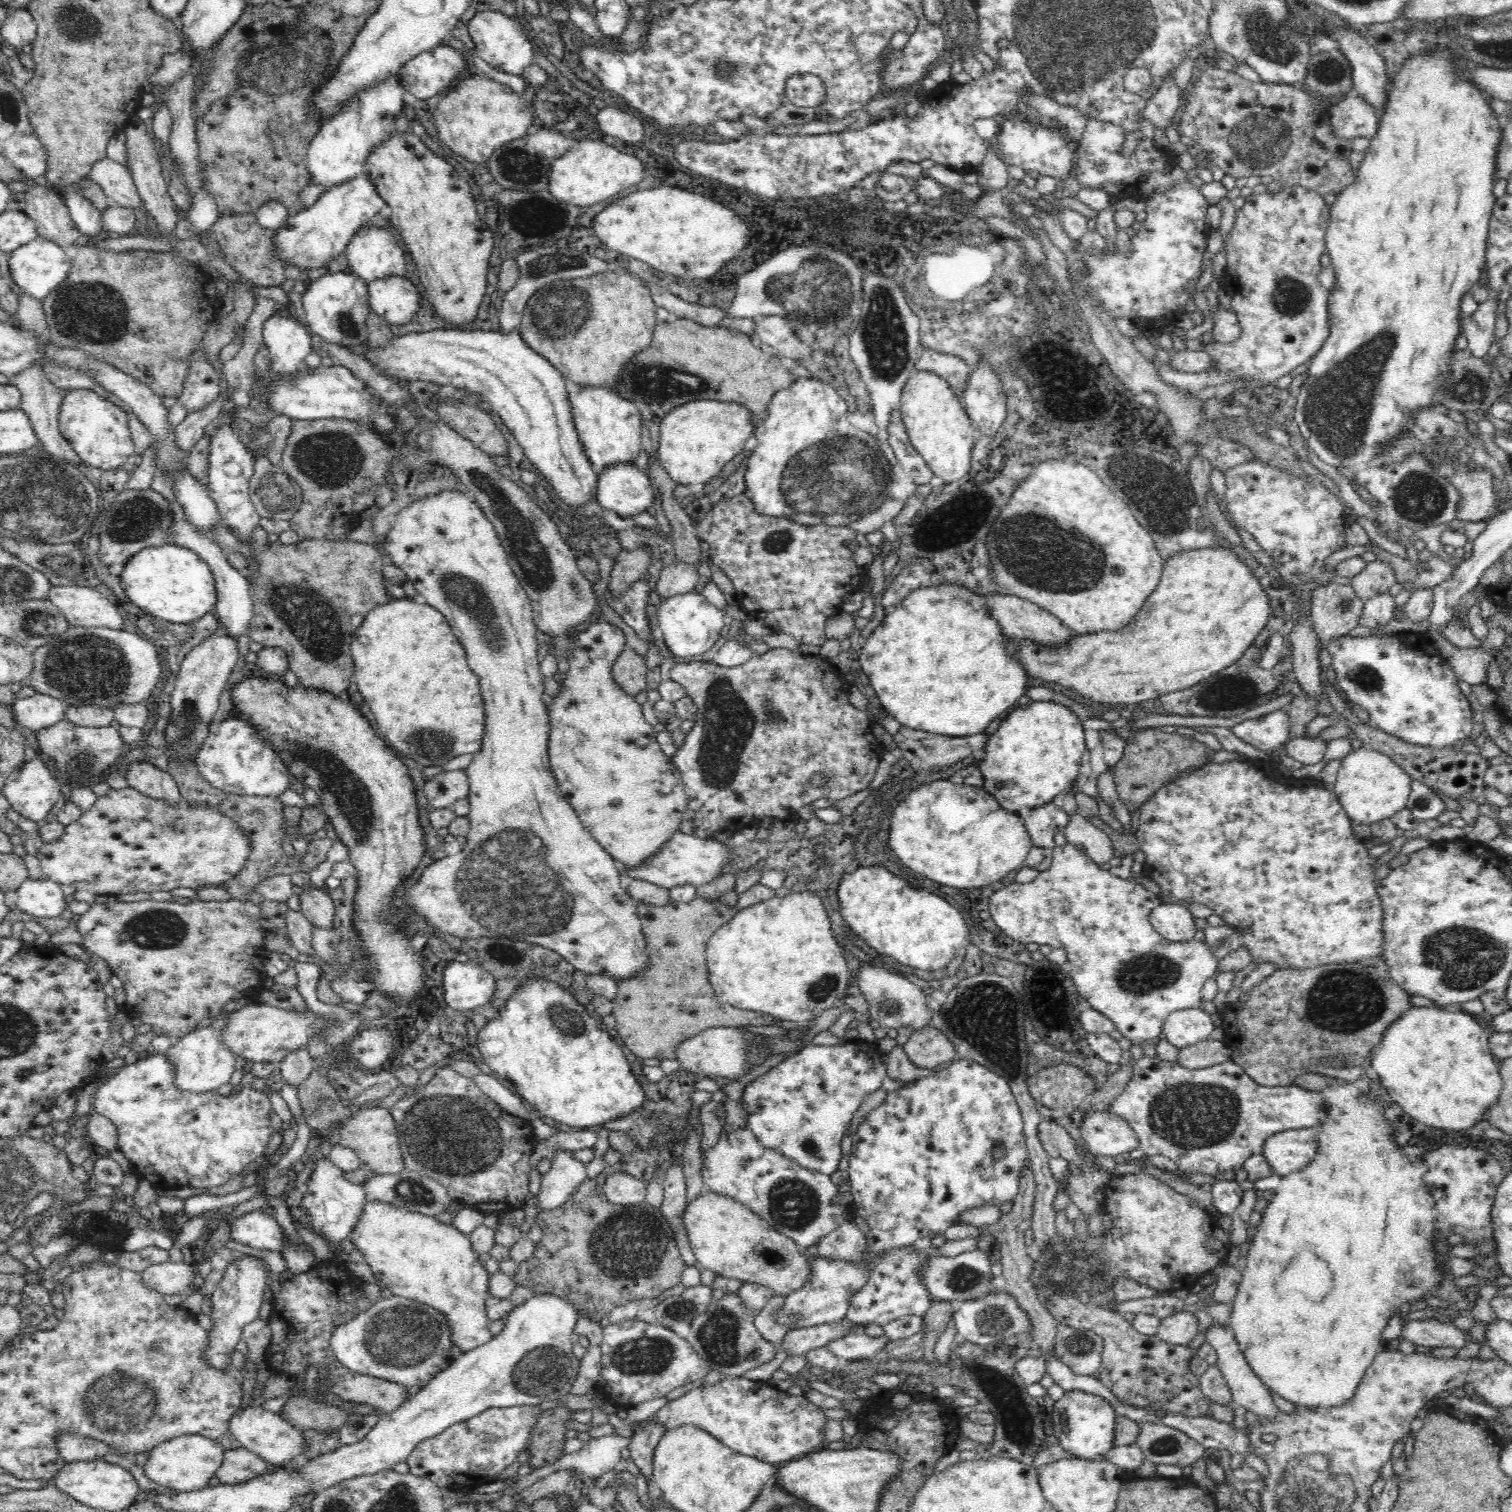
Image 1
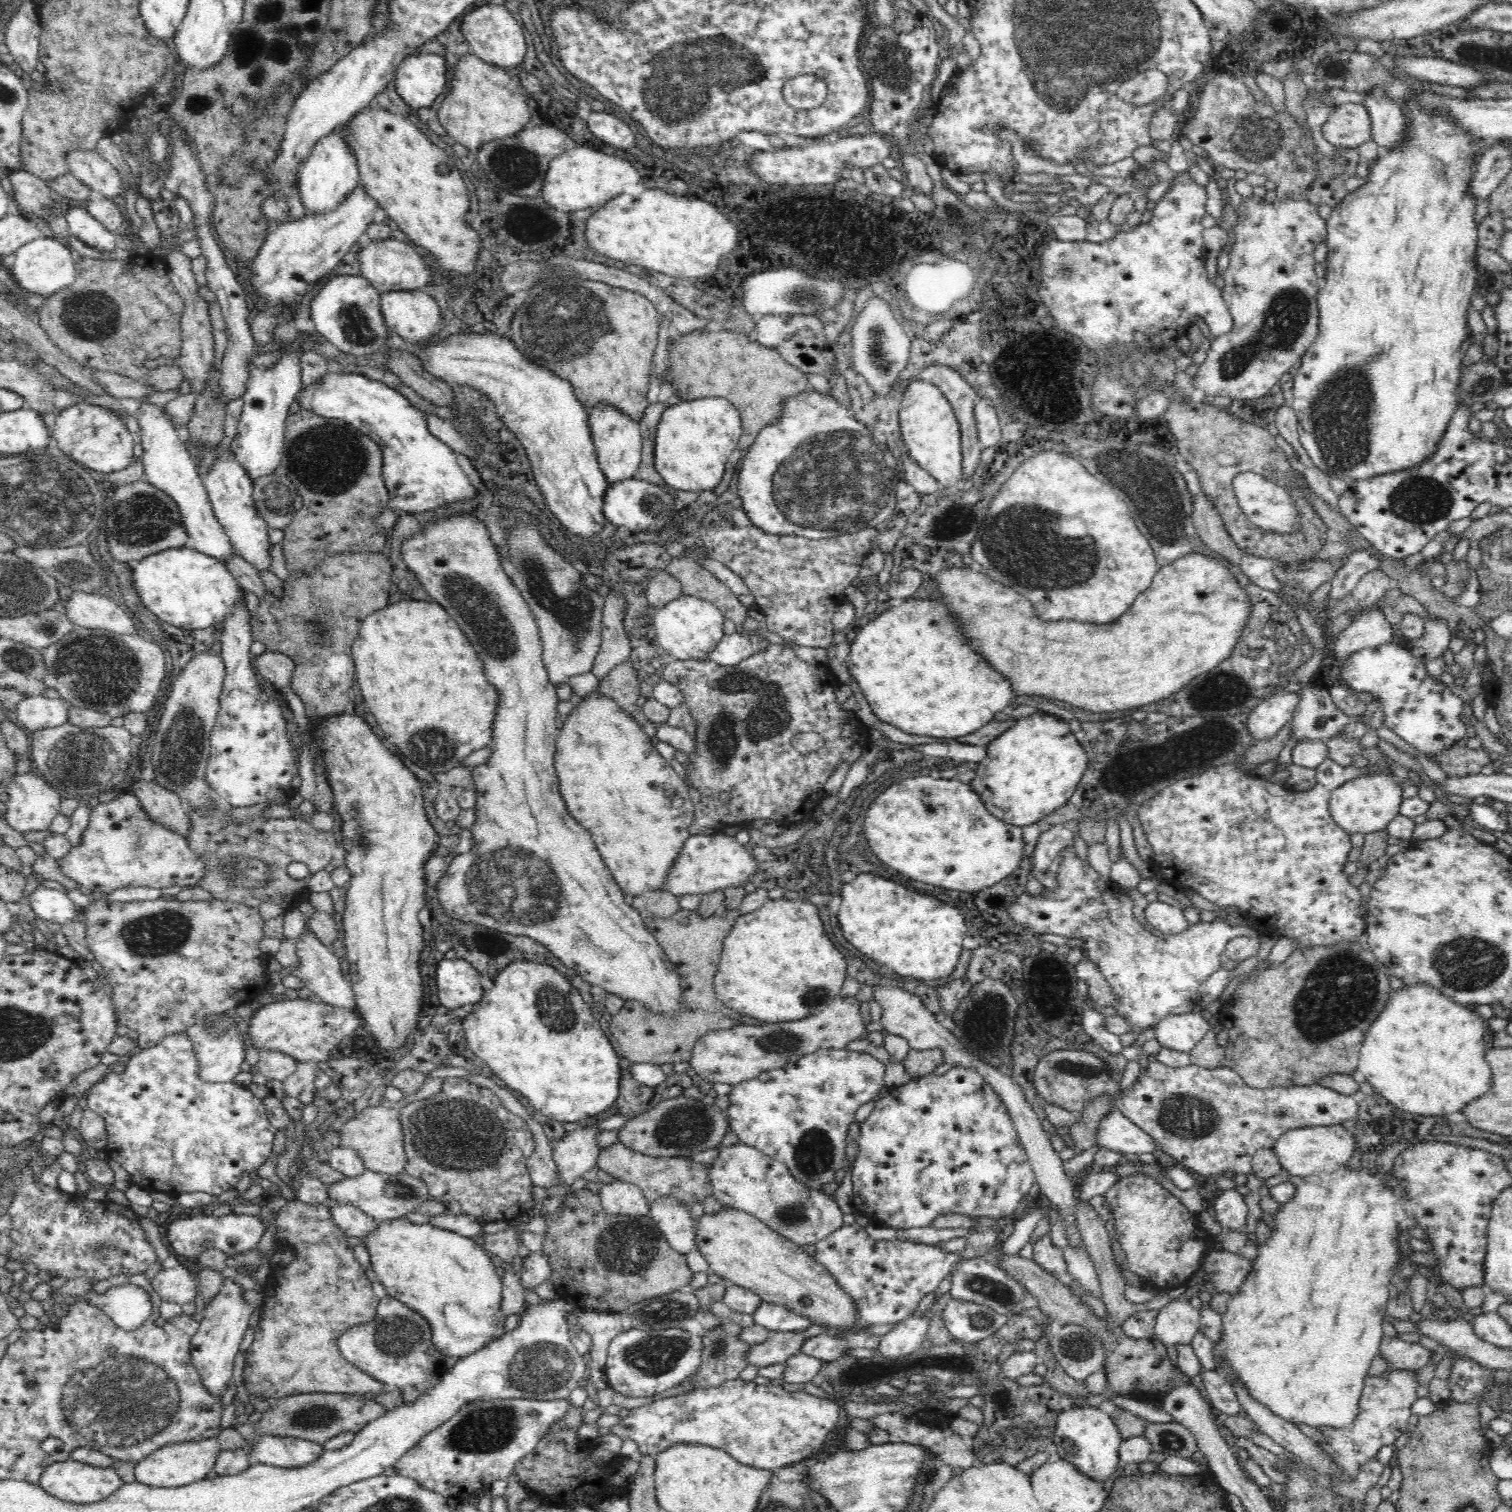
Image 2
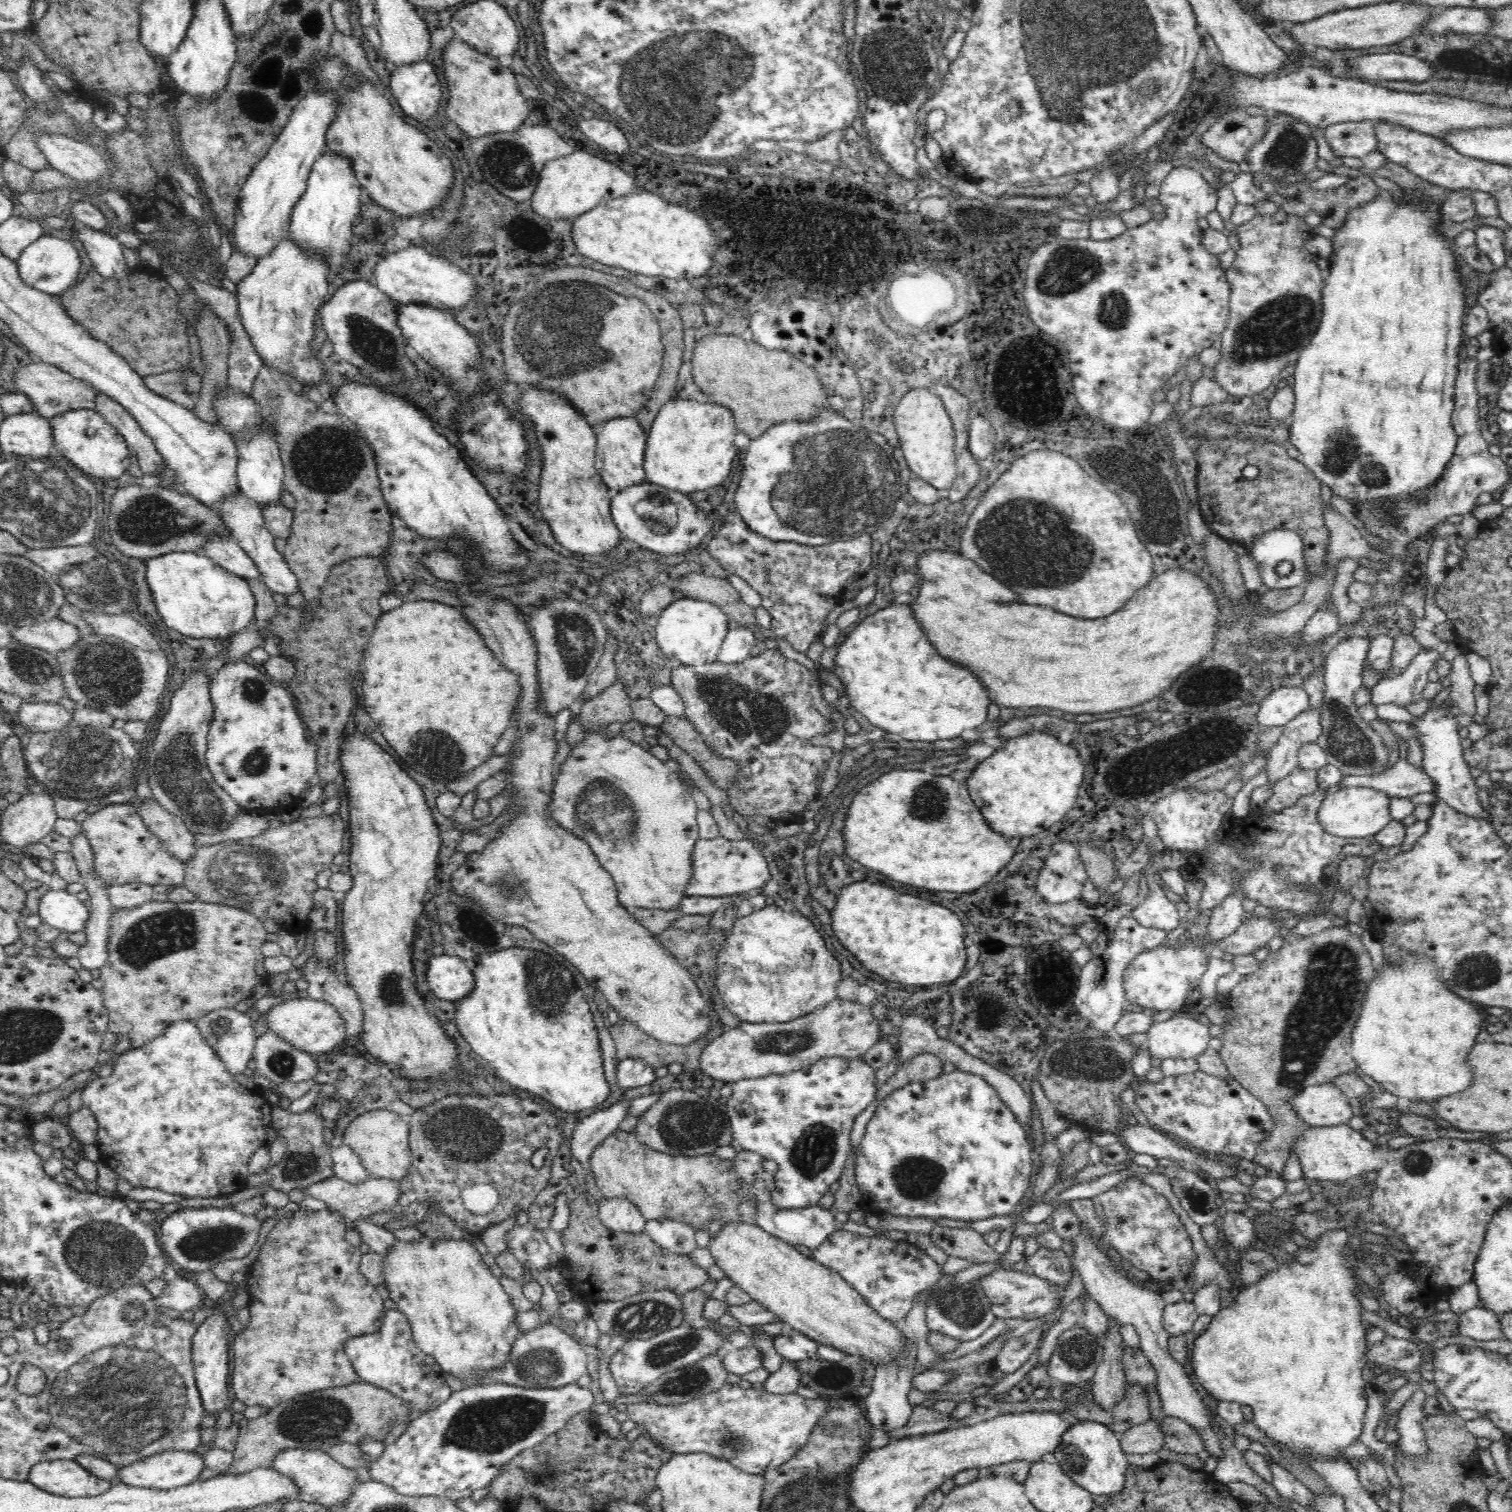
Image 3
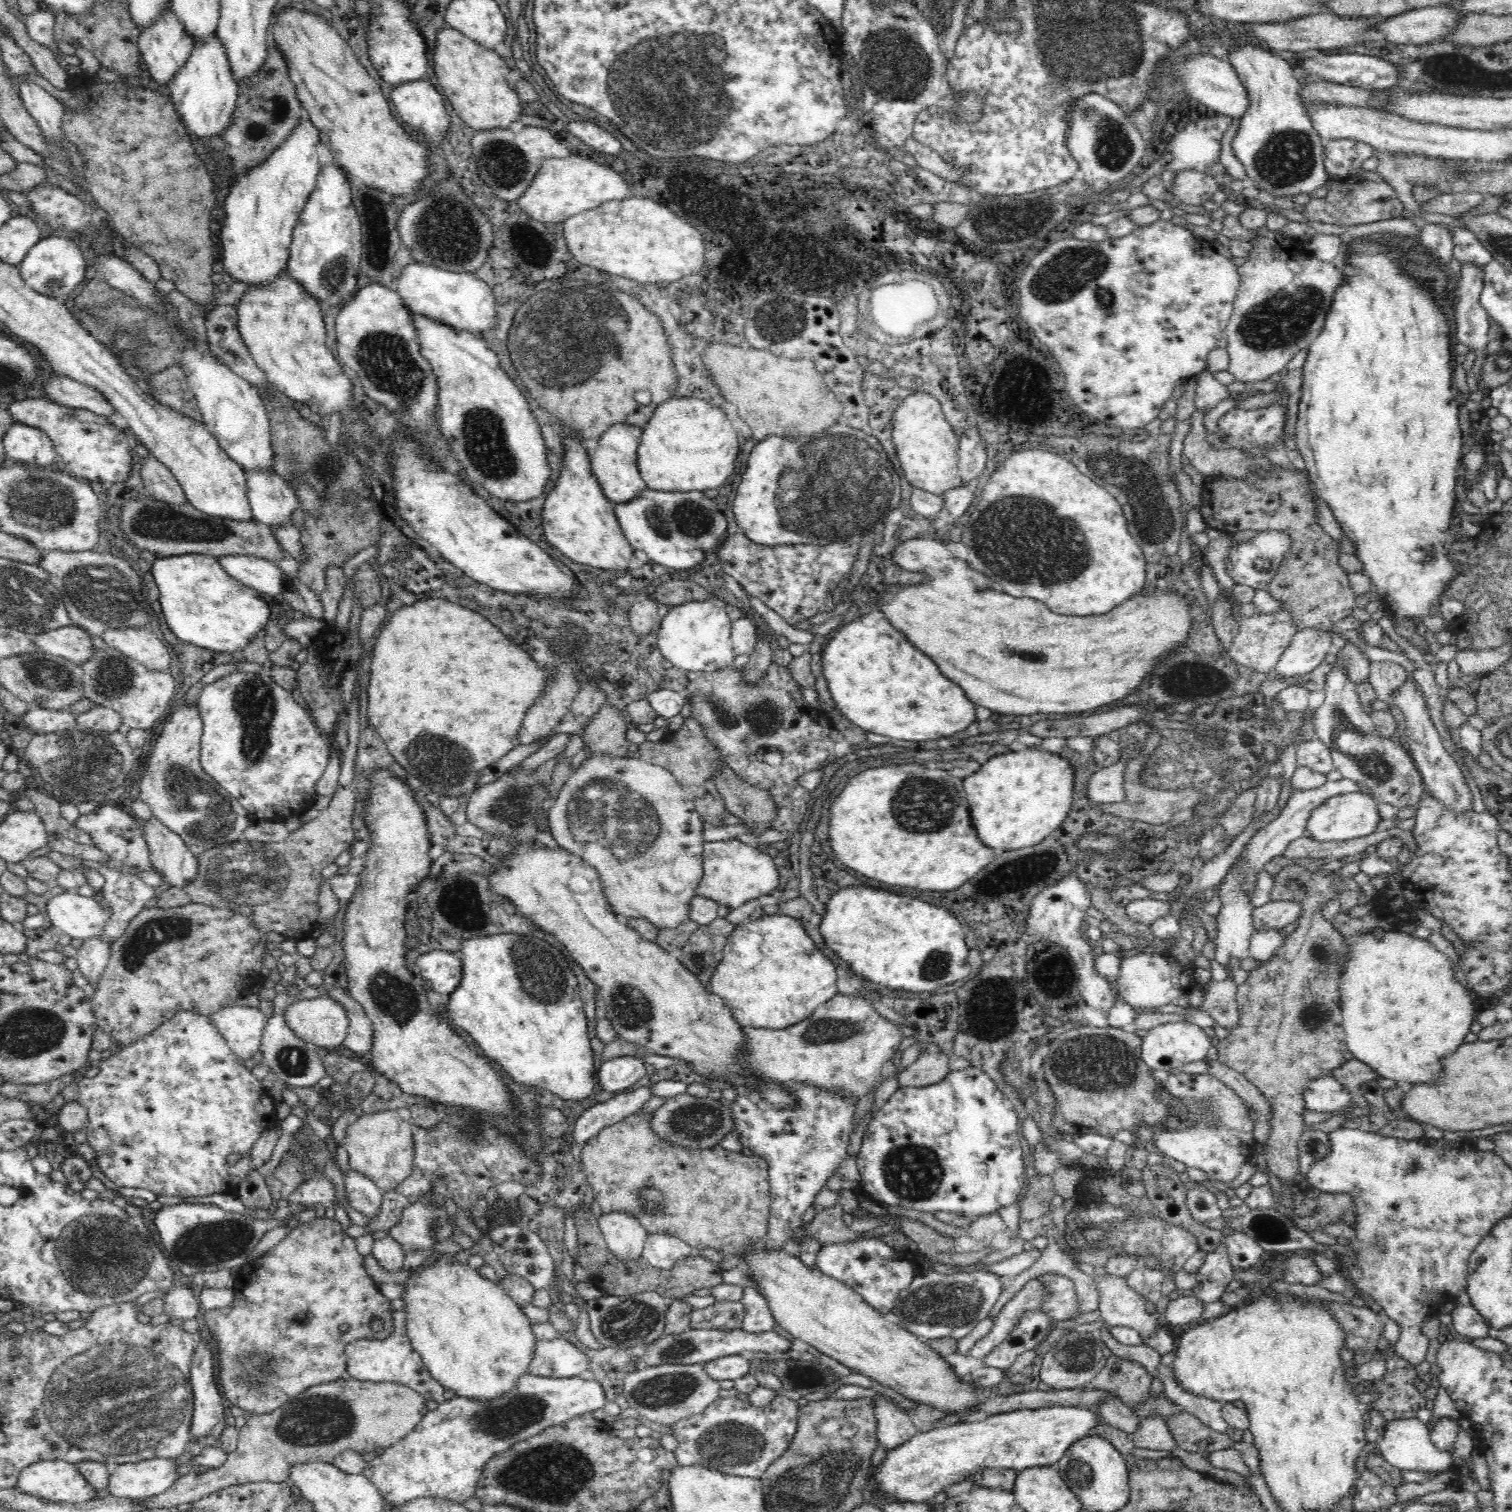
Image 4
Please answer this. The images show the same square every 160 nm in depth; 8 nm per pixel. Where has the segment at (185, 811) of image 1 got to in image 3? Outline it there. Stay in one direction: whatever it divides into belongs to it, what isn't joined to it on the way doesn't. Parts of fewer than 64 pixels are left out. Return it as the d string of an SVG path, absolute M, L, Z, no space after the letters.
M126 789L101 797L97 800L100 804L99 809L81 822L95 857L92 869L98 873L98 877L102 877L108 883L108 886L129 882L142 882L152 886L182 886L185 865L162 848L158 837L145 827L137 805L128 802L129 799L130 795Z

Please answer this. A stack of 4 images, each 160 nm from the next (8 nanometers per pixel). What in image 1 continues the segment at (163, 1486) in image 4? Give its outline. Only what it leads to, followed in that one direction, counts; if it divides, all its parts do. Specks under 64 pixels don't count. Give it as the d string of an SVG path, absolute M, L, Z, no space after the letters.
M186 1434L158 1444L158 1447L149 1453L150 1457L144 1466L144 1471L150 1480L178 1492L194 1492L209 1485L209 1480L222 1466L225 1449L216 1439L208 1439L198 1434Z

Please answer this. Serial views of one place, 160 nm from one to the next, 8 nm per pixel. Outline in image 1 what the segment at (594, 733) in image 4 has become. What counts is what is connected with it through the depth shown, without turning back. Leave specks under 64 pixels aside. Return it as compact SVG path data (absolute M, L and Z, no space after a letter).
M627 646L614 661L611 673L626 694L636 696L647 687L647 675L650 672L646 660Z

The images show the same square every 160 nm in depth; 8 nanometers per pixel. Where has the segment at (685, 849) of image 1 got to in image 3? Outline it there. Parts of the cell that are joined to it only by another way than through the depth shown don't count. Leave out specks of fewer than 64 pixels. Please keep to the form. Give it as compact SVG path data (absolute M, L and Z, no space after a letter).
M719 836L712 840L698 839L692 854L692 876L686 884L685 896L736 897L744 892L755 893L770 880L770 867L762 851L750 839L729 840Z

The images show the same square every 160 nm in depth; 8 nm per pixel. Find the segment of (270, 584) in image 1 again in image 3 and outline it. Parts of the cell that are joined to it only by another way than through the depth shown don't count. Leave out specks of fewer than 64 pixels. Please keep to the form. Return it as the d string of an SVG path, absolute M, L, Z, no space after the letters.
M362 556L336 564L328 574L320 604L312 615L306 617L303 606L278 606L278 615L267 629L266 638L281 638L282 656L293 657L295 674L285 685L296 698L298 712L316 746L316 776L322 786L335 782L341 773L340 743L355 700L351 682L362 667L359 662L374 624L383 614L378 600L390 590L386 571L382 557Z

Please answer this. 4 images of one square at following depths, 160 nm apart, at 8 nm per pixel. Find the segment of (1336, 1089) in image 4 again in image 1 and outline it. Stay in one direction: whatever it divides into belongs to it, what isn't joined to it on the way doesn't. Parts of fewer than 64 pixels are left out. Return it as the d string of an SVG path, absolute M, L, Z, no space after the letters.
M1144 1055L1133 1065L1130 1082L1112 1102L1111 1113L1120 1115L1134 1129L1134 1134L1140 1139L1139 1148L1146 1156L1161 1154L1174 1160L1178 1174L1209 1174L1214 1177L1224 1170L1240 1170L1247 1158L1263 1154L1266 1140L1277 1132L1322 1124L1322 1105L1323 1099L1316 1091L1294 1085L1256 1084L1232 1060L1208 1068L1188 1069L1177 1062Z

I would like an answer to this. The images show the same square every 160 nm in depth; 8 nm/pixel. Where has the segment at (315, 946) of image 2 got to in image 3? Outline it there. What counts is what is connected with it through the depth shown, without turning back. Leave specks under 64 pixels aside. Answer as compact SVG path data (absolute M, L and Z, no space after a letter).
M306 962L300 967L308 981L308 997L332 1004L345 1021L347 1039L358 1038L363 1032L363 1008L357 993L349 984L342 984L336 977L332 963Z

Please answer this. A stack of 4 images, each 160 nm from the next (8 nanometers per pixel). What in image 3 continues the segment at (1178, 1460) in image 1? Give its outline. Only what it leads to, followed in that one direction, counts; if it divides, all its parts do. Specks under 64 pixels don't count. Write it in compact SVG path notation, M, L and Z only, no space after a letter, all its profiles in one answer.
M1167 1415L1160 1422L1164 1447L1180 1454L1205 1455L1203 1437L1188 1422Z

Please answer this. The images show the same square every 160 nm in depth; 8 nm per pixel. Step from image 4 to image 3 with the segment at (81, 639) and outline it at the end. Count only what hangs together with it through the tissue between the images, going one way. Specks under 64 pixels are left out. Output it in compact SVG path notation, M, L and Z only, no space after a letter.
M56 618L41 624L17 626L12 638L26 646L58 653L62 650L70 650L80 640L81 634L76 626Z

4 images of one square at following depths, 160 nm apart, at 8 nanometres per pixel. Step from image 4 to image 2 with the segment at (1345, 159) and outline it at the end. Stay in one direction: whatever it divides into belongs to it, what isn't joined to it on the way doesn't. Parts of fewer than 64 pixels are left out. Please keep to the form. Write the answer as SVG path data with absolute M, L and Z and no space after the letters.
M1346 102L1336 106L1322 128L1324 139L1335 148L1358 149L1370 143L1372 123L1363 103Z

